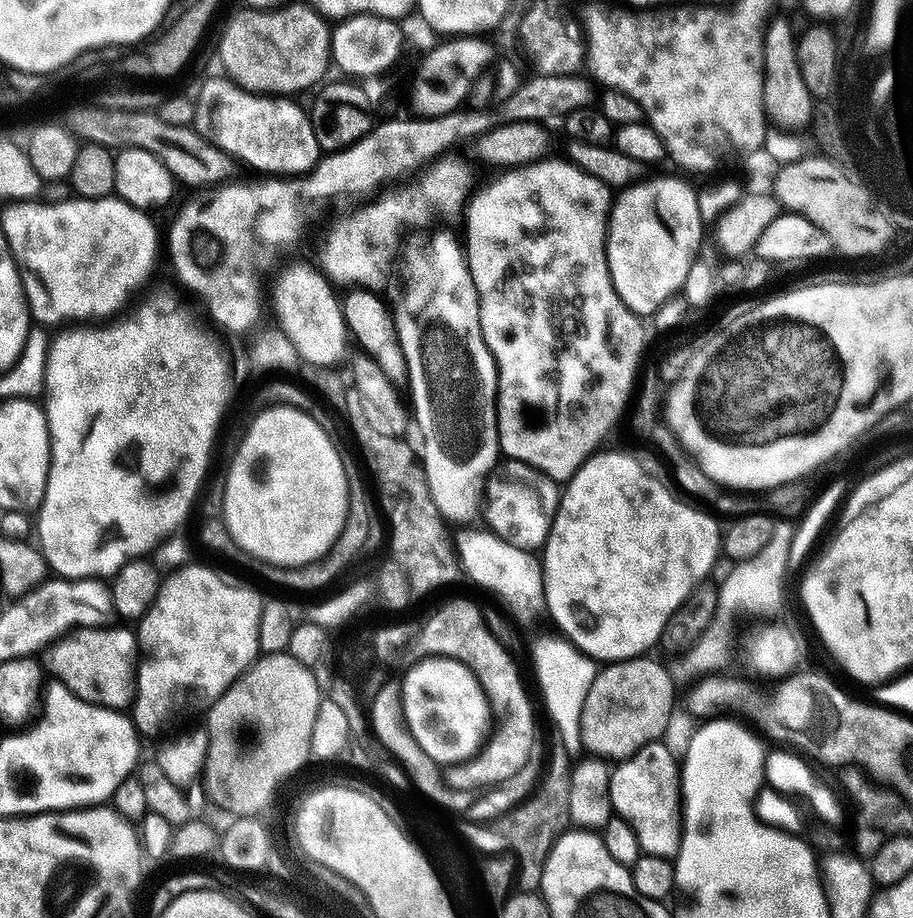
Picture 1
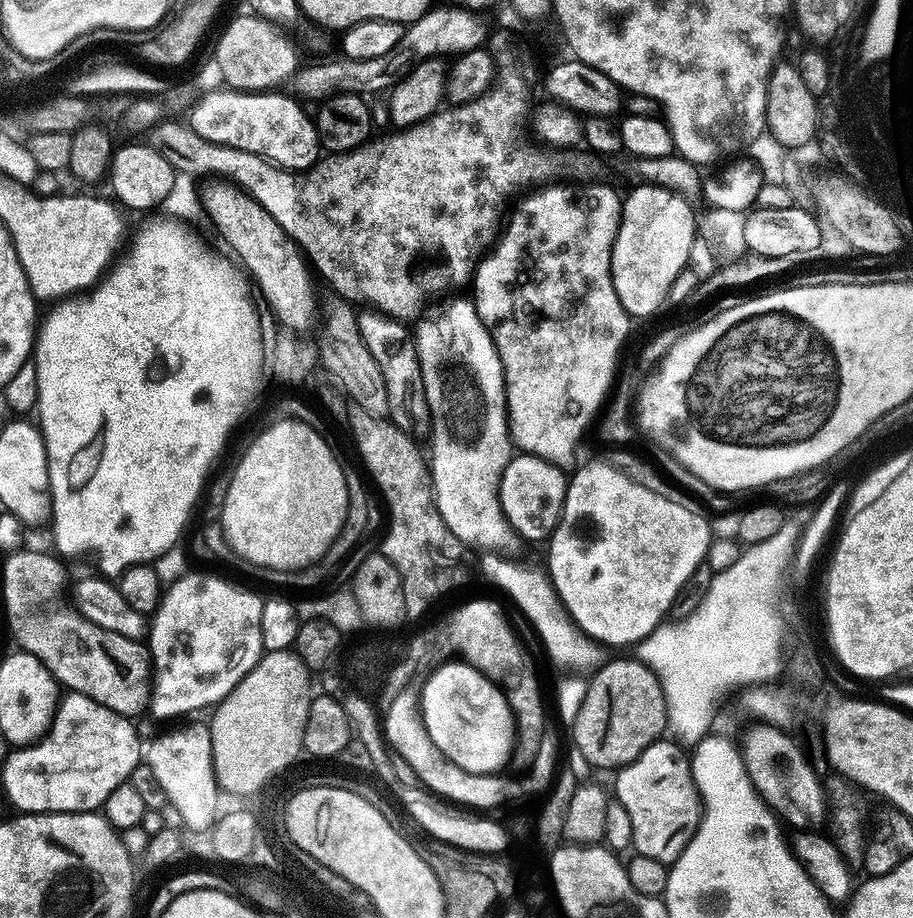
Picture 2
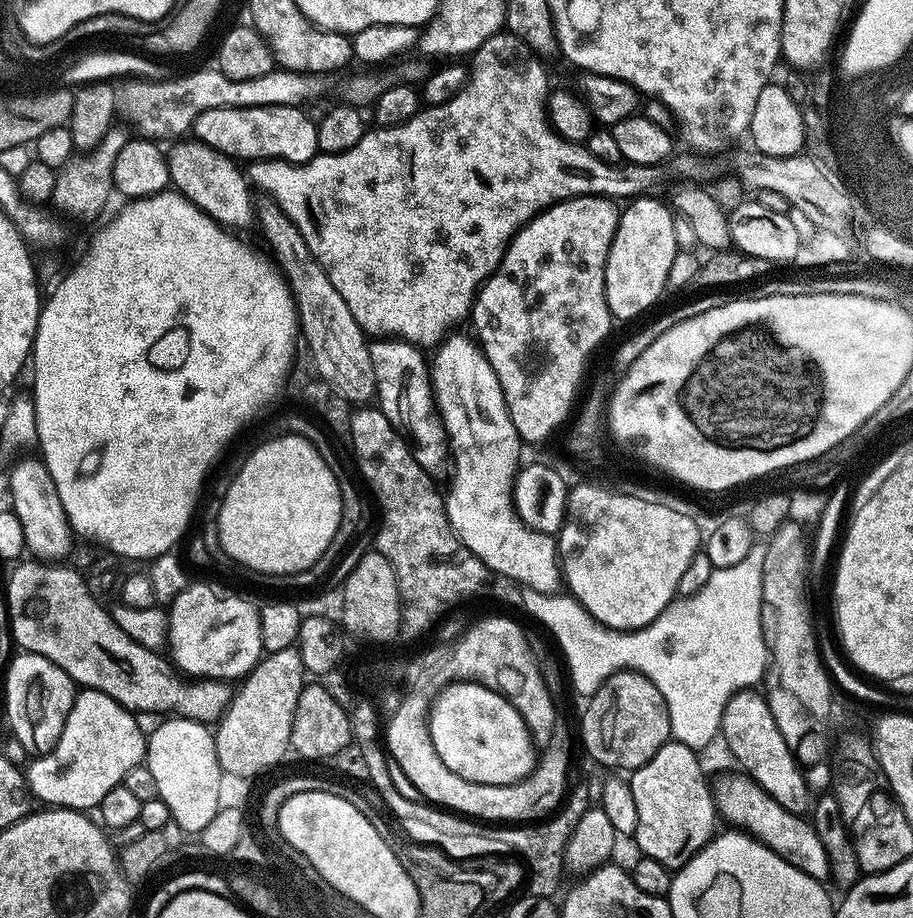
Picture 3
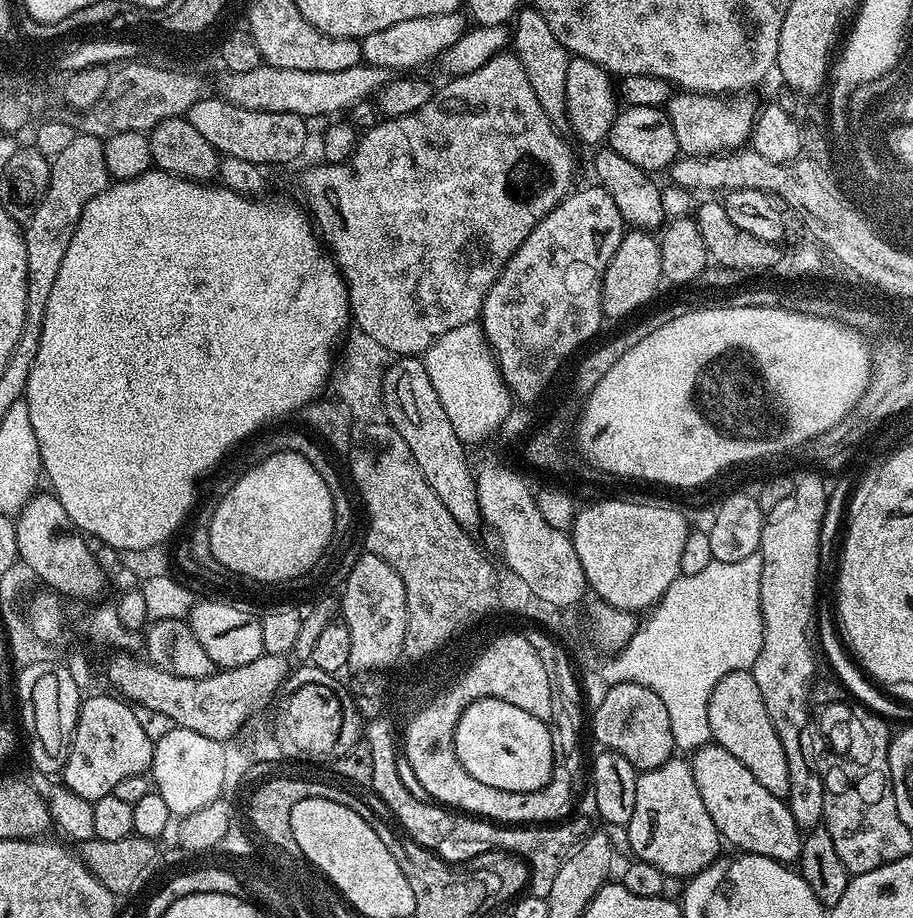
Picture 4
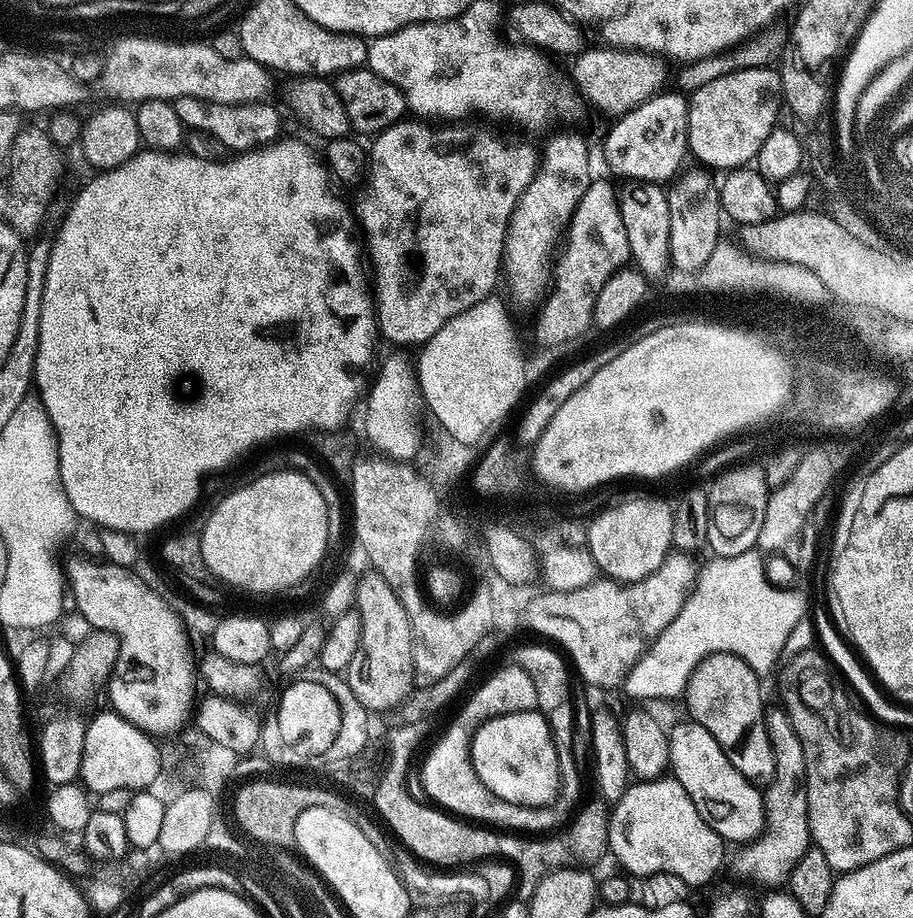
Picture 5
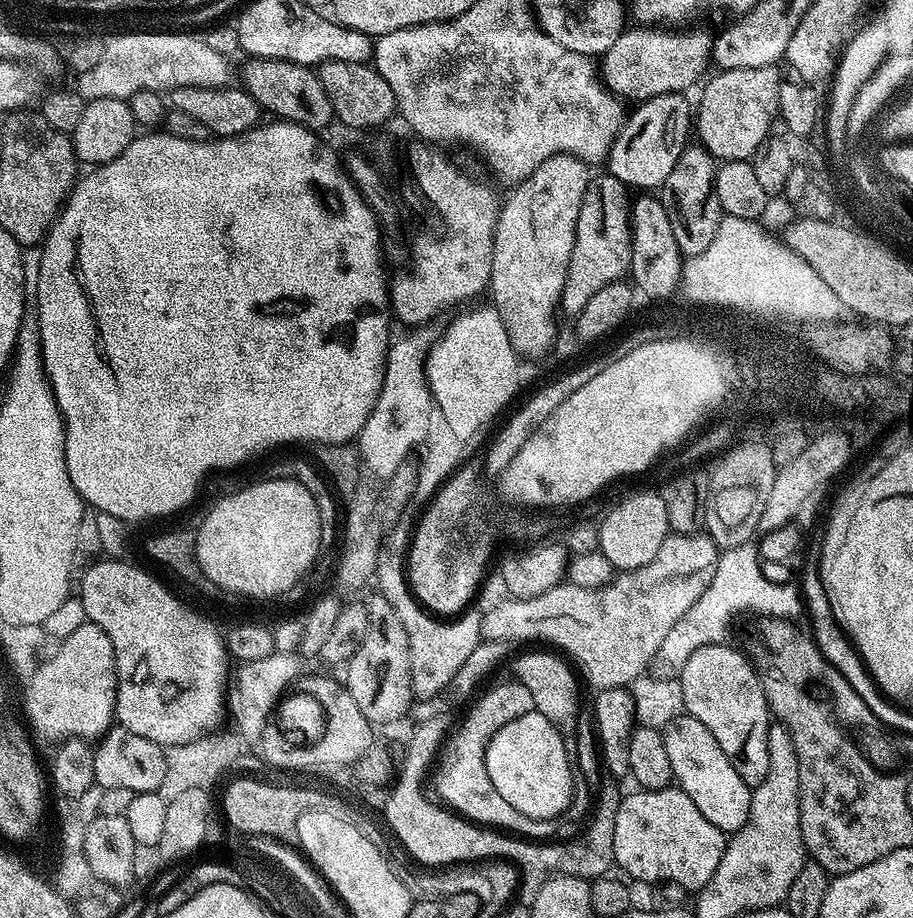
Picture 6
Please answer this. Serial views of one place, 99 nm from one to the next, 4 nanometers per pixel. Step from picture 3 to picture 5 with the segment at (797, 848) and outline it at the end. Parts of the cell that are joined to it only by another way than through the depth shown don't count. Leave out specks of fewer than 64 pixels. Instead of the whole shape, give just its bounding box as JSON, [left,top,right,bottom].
[668,722,766,846]

